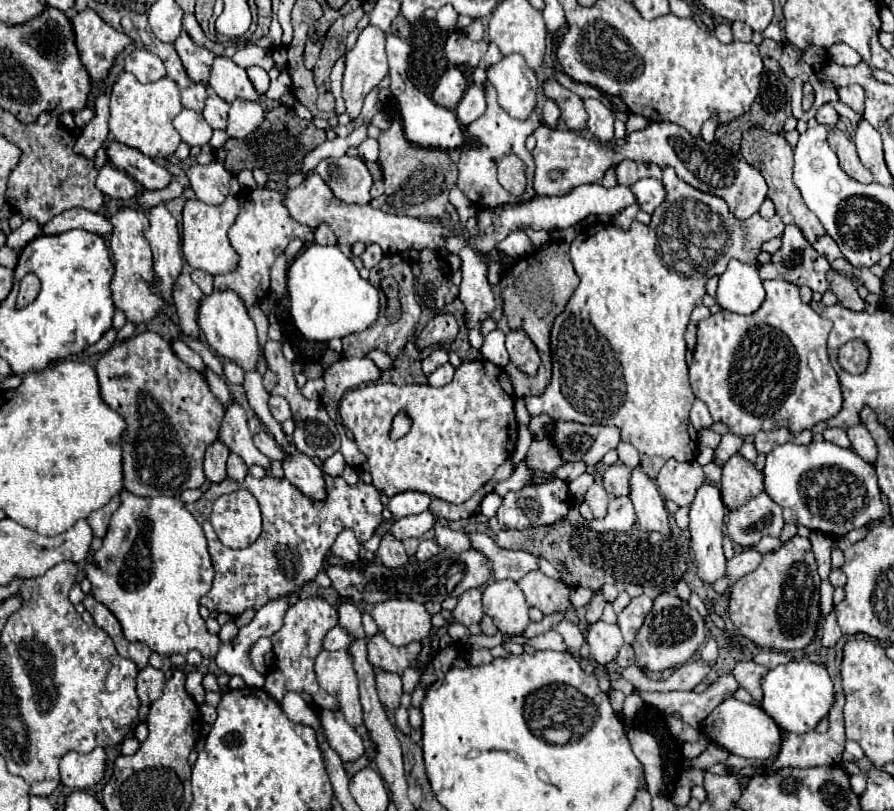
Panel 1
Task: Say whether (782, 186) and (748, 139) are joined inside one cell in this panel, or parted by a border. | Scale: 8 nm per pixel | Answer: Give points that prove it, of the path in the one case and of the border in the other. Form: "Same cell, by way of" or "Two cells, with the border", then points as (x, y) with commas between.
Same cell, by way of (767, 163)

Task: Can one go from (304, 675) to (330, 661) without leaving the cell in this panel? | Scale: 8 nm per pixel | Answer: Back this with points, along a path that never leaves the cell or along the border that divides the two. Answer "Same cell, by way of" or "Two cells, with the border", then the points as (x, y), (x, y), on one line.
Two cells, with the border (322, 649), (322, 652), (315, 660), (315, 674), (317, 675), (319, 686), (337, 699), (339, 709)

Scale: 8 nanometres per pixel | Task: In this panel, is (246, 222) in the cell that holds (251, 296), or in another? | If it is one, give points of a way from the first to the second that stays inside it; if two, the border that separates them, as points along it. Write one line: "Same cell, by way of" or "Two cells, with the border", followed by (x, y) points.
Same cell, by way of (243, 241)

